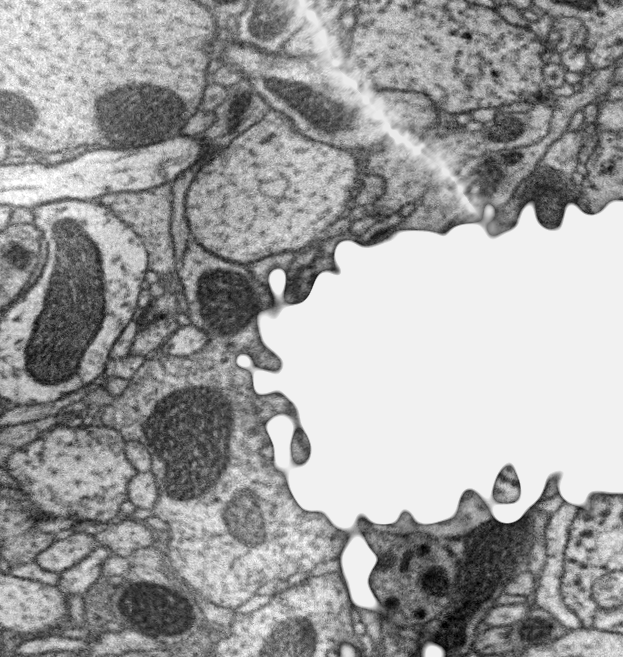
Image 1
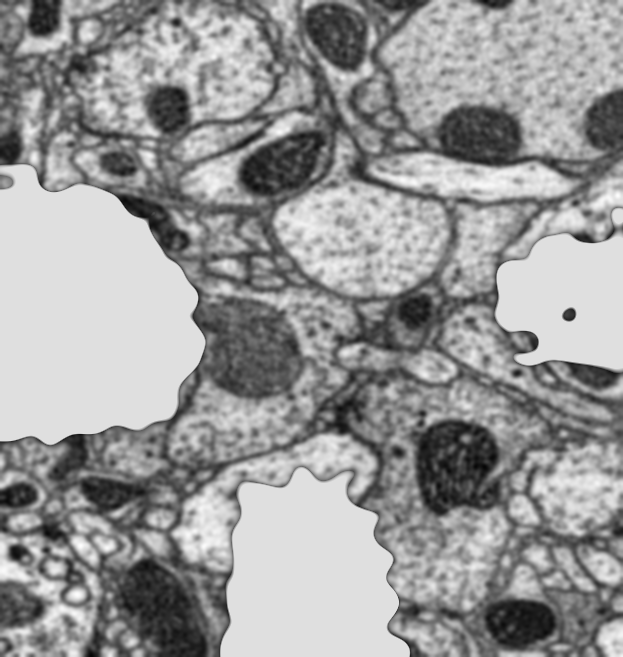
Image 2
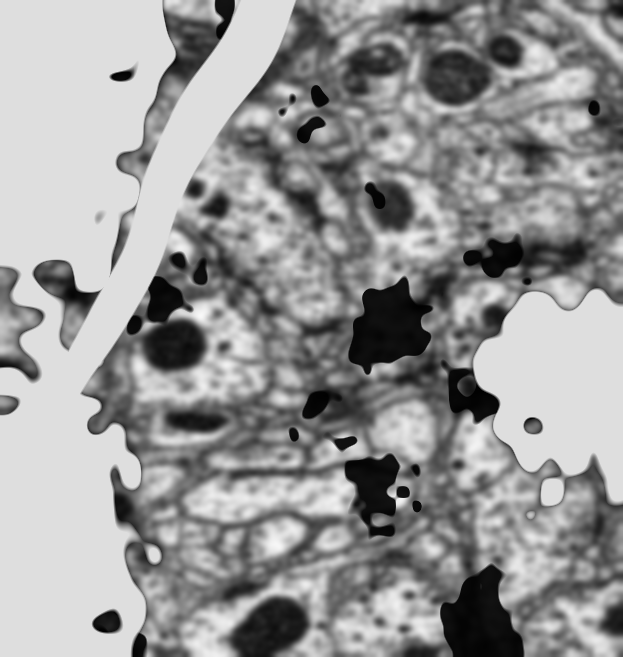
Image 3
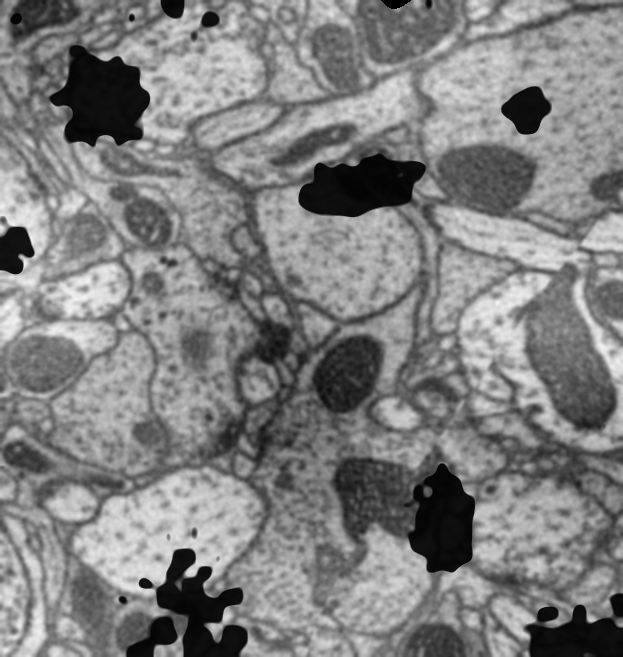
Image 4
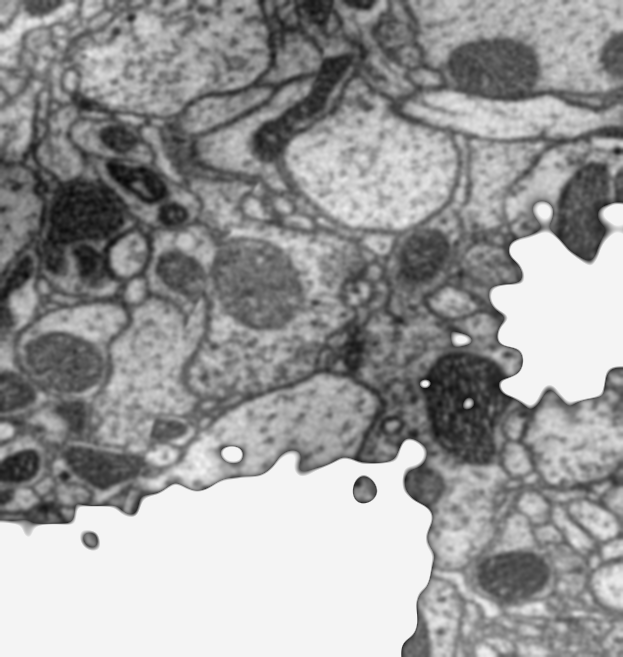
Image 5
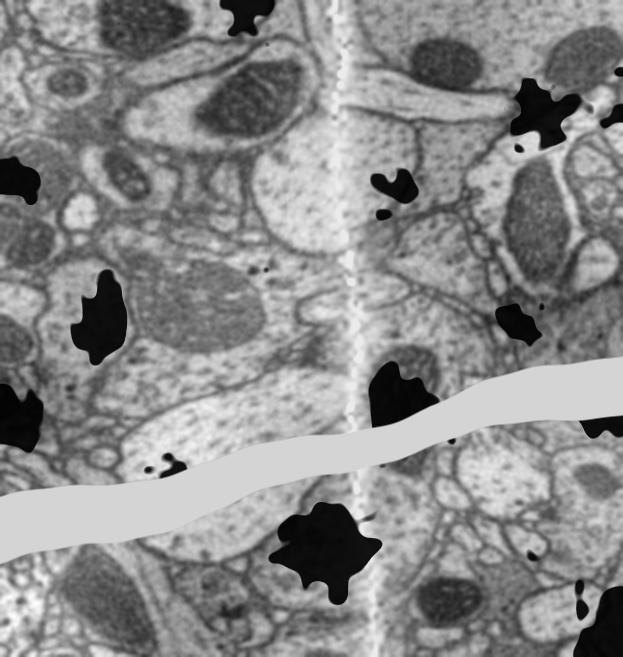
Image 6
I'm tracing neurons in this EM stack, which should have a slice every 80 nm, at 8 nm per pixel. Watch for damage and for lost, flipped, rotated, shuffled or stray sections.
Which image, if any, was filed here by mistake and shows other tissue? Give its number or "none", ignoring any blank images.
3

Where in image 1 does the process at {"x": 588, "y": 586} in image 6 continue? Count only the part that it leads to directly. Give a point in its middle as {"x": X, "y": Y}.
{"x": 20, "y": 605}

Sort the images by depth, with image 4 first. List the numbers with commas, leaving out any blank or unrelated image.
4, 1, 5, 2, 6

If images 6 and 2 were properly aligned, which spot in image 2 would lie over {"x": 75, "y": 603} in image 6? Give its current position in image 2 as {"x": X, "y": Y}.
{"x": 127, "y": 615}

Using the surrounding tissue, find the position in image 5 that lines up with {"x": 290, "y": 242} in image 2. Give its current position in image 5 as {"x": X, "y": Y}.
{"x": 300, "y": 178}

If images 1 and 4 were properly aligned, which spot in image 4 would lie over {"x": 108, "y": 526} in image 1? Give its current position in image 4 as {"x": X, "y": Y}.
{"x": 477, "y": 576}

